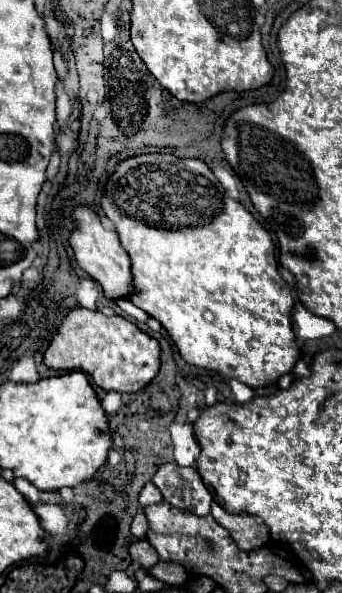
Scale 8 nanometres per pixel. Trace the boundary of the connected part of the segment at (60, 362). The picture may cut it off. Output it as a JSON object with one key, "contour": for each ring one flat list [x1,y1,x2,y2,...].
{"contour":[[76,308,76,310,68,312,62,326,58,328,58,334,52,338,50,348,44,354,44,364,52,370,66,370,66,372,80,370,80,372,88,374,104,390,138,392,144,386,148,386,160,370,160,346,154,338,150,338,146,332,142,332,134,322,130,322,122,316,110,318,110,316,104,316,102,312]]}

